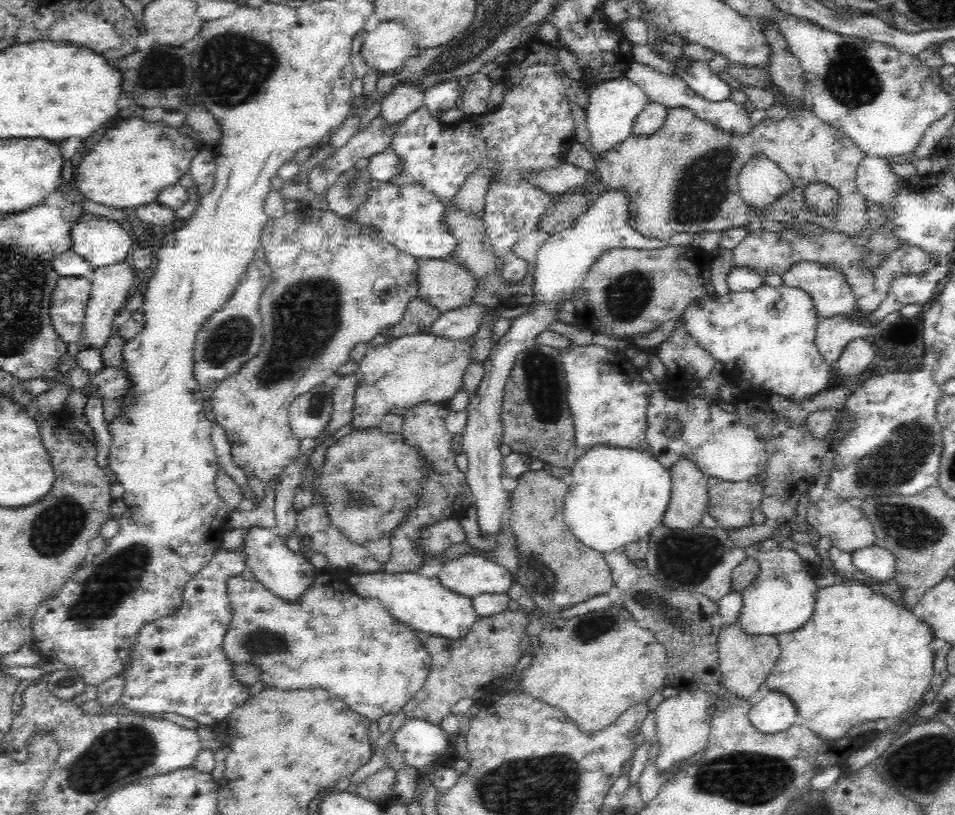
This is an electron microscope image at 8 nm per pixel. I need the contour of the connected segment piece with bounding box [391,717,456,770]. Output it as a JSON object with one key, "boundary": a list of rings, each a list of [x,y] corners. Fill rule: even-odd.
{"boundary":[[[412,717],[405,719],[396,732],[392,732],[391,742],[403,754],[405,764],[422,770],[424,765],[434,765],[436,756],[444,748],[451,746],[454,750],[456,736],[447,738],[437,724]]]}

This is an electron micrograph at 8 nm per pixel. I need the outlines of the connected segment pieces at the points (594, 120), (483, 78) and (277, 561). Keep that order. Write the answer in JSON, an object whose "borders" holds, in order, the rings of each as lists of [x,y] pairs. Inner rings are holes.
{"borders":[[[[628,77],[609,80],[588,88],[585,104],[586,129],[590,133],[588,146],[591,152],[601,157],[621,140],[630,136],[634,118],[649,103],[646,93]]],[[[480,71],[468,75],[466,79],[464,96],[459,100],[458,109],[466,117],[486,115],[489,112],[487,101],[495,81]]],[[[250,526],[241,529],[241,550],[244,553],[244,566],[249,568],[255,576],[270,591],[293,599],[299,595],[316,577],[316,569],[307,561],[300,551],[294,552],[288,548],[282,539],[272,528],[262,526]]]]}

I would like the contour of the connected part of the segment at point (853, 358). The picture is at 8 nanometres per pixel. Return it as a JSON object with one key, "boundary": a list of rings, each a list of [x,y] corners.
{"boundary":[[[857,337],[844,346],[844,351],[836,362],[836,366],[834,366],[834,372],[846,376],[846,378],[854,377],[865,372],[864,370],[872,363],[874,358],[871,339]]]}

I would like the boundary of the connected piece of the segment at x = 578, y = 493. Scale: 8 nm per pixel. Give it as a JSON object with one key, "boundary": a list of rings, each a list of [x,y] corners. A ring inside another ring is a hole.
{"boundary":[[[593,444],[578,458],[571,469],[569,490],[564,500],[563,518],[568,528],[586,546],[604,552],[638,540],[646,530],[656,528],[663,518],[671,497],[671,472],[656,460],[651,450],[624,448],[620,445]]]}

